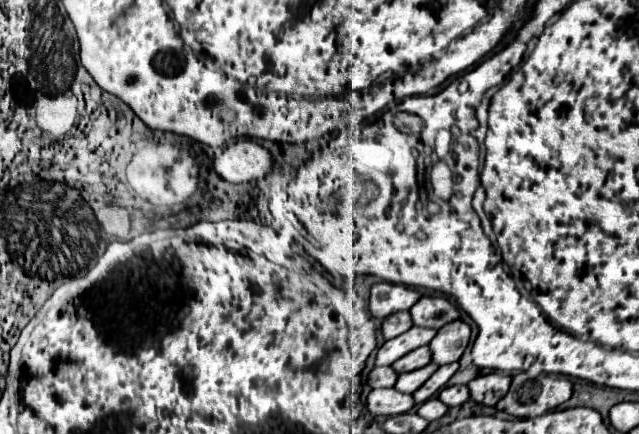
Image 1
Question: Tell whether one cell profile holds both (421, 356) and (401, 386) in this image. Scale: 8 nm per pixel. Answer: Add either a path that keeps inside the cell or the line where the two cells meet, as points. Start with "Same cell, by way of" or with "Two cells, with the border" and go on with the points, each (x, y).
Two cells, with the border (399, 375), (413, 372), (418, 370), (418, 368), (424, 368), (424, 366), (432, 362)

